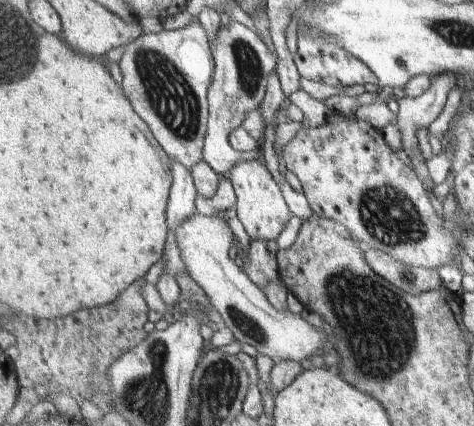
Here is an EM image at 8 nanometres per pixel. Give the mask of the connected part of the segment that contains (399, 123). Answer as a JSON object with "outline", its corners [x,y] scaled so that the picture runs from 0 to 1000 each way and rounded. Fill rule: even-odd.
{"outline":[[[932,174],[911,181],[911,185],[909,209],[899,214],[895,223],[880,230],[857,225],[854,230],[842,232],[844,254],[835,284],[835,296],[844,303],[848,317],[848,350],[861,364],[869,392],[876,397],[882,415],[897,430],[899,444],[907,448],[907,455],[911,453],[909,439],[916,439],[916,430],[911,427],[911,415],[907,415],[907,401],[903,401],[903,392],[899,392],[899,373],[895,373],[890,354],[886,354],[886,326],[878,324],[878,312],[882,312],[884,303],[907,298],[907,293],[928,275],[928,265],[932,265],[937,251],[941,251],[945,218],[962,207],[962,181],[958,181],[956,174]]]}

